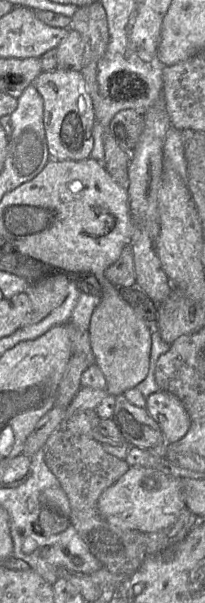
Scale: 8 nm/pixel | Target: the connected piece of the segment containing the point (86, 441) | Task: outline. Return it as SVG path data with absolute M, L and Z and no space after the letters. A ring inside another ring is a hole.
M61 428L49 436L43 452L47 467L59 480L69 498L70 523L90 552L112 573L130 576L138 571L147 558L146 537L150 533L115 528L100 514L97 506L103 491L128 472L130 466L127 462L108 454L91 436Z

